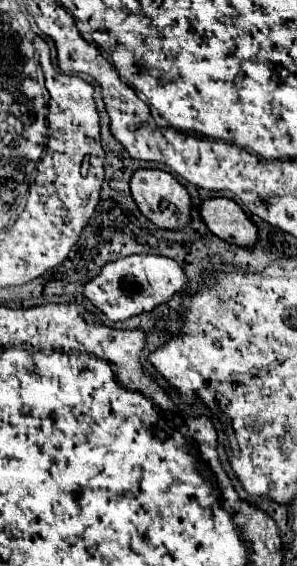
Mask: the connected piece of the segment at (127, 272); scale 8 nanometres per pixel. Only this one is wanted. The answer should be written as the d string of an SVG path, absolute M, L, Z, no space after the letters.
M130 255L104 265L102 271L84 287L84 295L102 313L106 313L110 321L126 321L134 315L152 311L154 307L170 301L176 293L186 291L186 287L186 273L174 259L160 255Z

